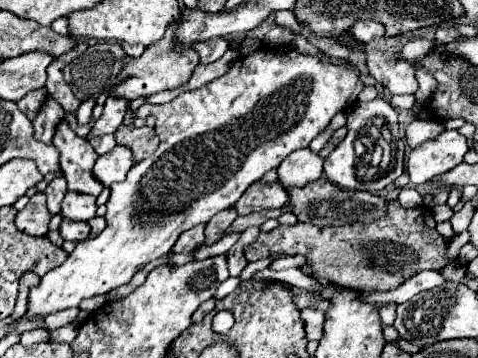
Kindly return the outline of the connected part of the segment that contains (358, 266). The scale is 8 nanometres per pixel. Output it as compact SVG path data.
M396 199L390 201L386 217L368 225L344 225L344 227L314 227L296 223L292 227L280 225L274 231L260 233L258 239L244 249L248 261L260 261L268 257L306 257L312 275L322 283L334 283L356 291L390 291L400 287L412 275L434 269L440 271L448 259L444 255L448 239L436 233L434 219L428 207L404 209Z

